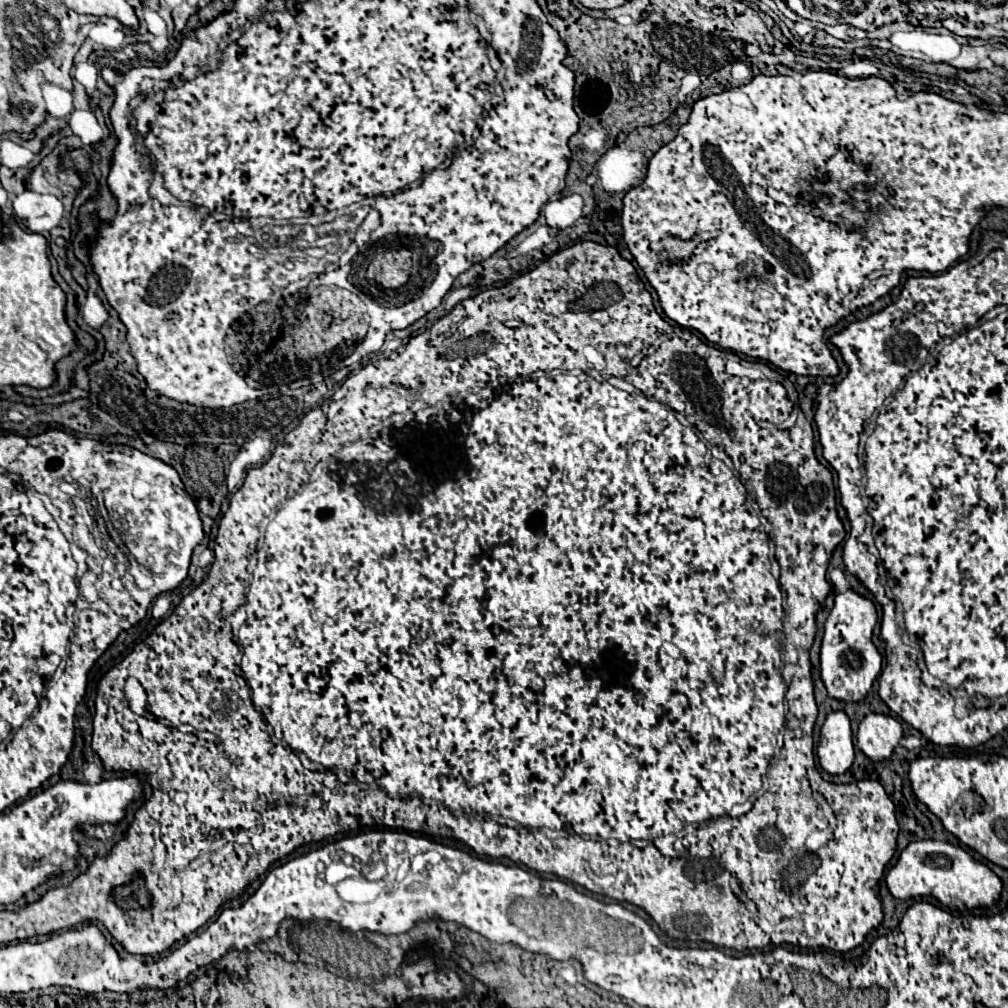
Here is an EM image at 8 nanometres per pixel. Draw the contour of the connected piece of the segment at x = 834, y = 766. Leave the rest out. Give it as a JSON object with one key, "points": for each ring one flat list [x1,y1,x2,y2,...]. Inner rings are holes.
{"points":[[843,710,831,712,821,726,821,740,817,746,819,764,829,774,843,774,851,768,855,758,853,732,849,716]]}

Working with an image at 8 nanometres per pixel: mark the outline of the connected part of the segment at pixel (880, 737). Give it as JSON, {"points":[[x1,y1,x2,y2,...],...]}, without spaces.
{"points":[[867,714,857,730,857,746,871,760,885,760,893,754,903,736,901,722,887,714]]}

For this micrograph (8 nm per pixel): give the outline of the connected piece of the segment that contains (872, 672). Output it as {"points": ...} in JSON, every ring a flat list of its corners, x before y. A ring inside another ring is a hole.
{"points":[[853,588,835,596,835,606,827,616,821,646,821,680,829,696,843,702,859,702,869,694,883,662,877,646,873,644,873,628,877,620,877,608,871,598,857,594]]}

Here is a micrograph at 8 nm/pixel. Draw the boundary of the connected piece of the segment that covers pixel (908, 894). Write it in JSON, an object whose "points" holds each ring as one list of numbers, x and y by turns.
{"points":[[941,840,911,842,899,856,897,864,885,876,887,888,895,898,907,900,917,896,933,896,945,906,955,906,959,912,993,906,1003,892,1001,878,983,862,975,860,961,846]]}

